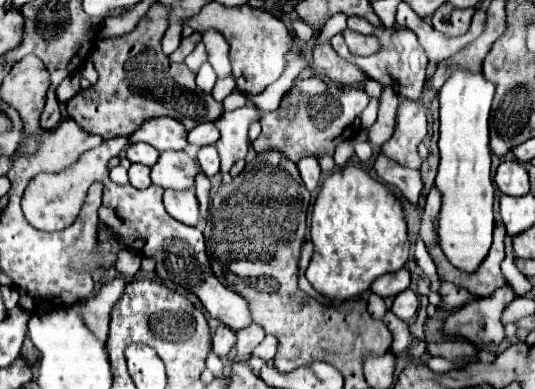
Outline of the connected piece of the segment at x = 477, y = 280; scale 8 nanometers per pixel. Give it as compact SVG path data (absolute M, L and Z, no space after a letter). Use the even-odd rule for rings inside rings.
M499 220L495 224L495 232L493 232L493 246L489 250L487 258L483 260L483 264L479 266L479 270L473 274L465 274L465 272L457 270L455 266L451 266L449 260L439 250L439 246L435 246L431 250L431 254L433 254L433 260L437 262L439 278L453 282L453 284L457 284L457 286L469 290L471 294L481 296L481 298L493 294L493 290L497 290L499 286L505 284L505 278L503 278L501 268L499 268L499 264L503 262L503 236L505 236L503 222Z

